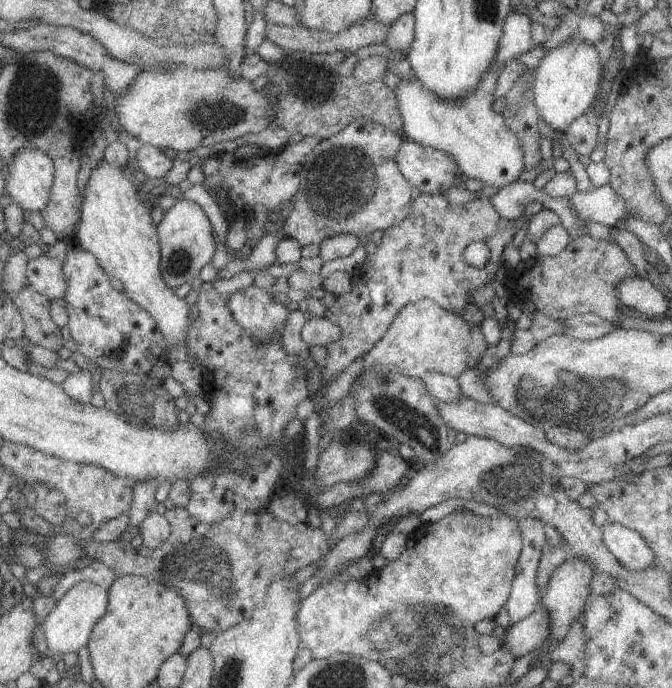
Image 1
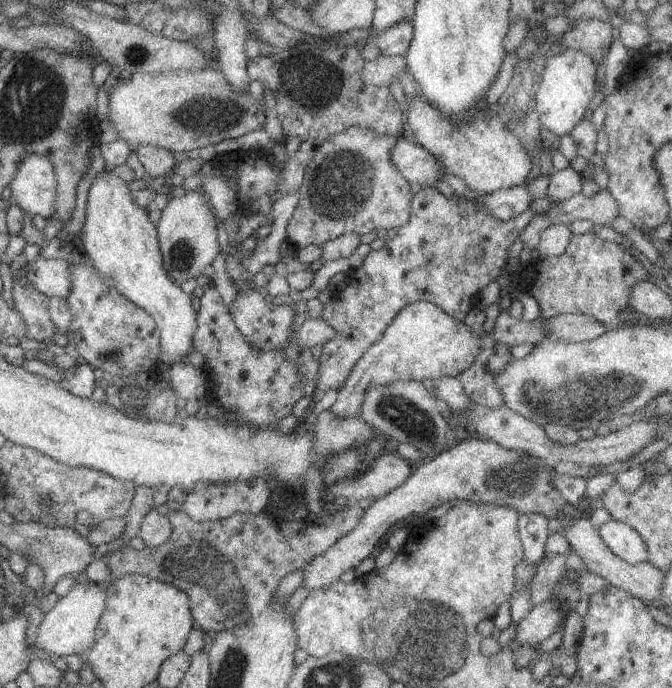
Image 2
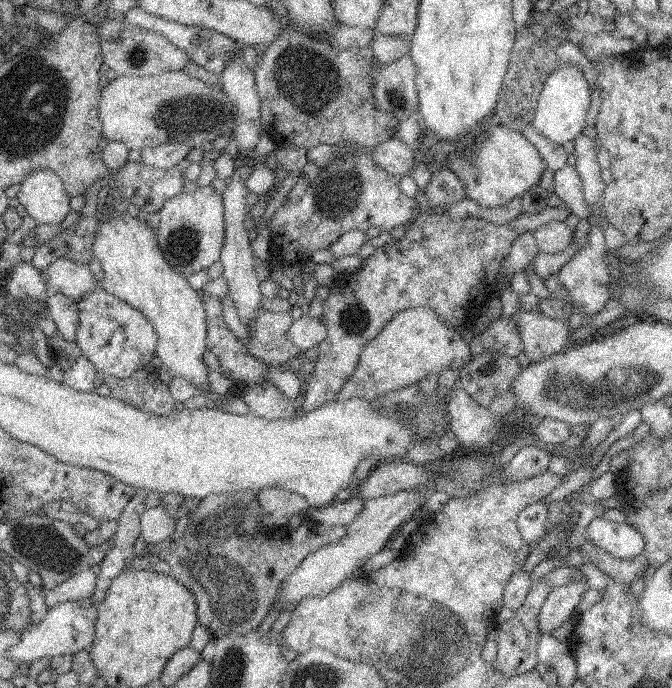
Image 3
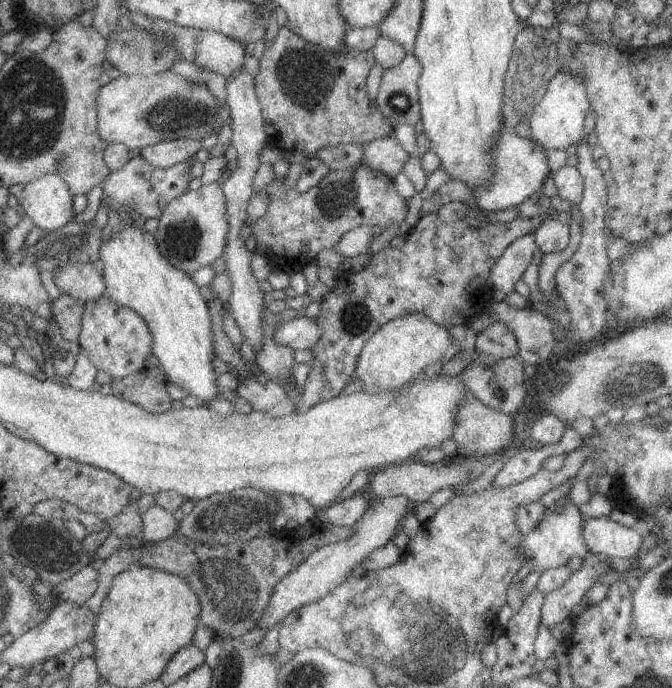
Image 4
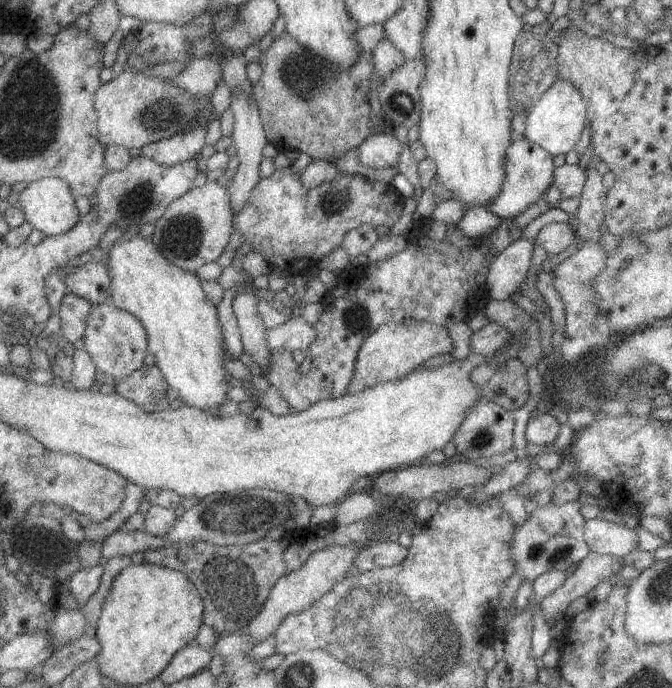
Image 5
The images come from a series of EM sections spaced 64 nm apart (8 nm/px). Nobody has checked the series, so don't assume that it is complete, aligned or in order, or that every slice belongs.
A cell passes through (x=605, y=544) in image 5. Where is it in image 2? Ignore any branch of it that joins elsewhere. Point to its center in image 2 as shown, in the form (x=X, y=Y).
(x=628, y=544)

